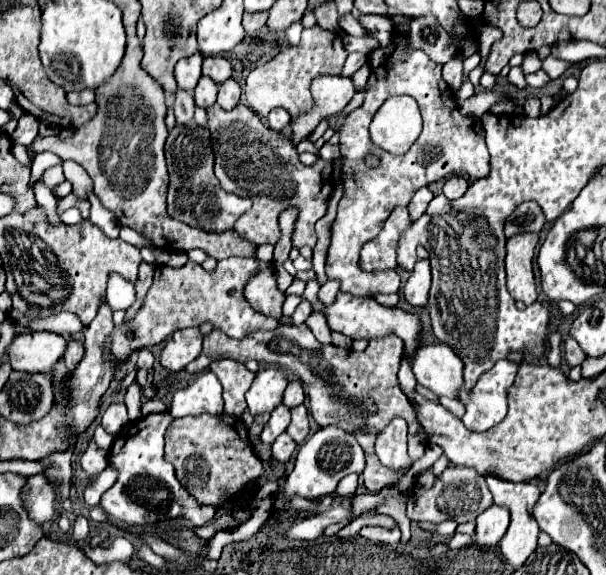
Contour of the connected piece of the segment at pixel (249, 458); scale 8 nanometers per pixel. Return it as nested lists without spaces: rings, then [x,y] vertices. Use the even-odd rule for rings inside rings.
[[[193,416],[193,418],[179,418],[173,420],[165,432],[165,460],[171,462],[175,466],[175,474],[177,480],[181,482],[181,486],[195,496],[195,500],[199,500],[199,504],[211,504],[217,506],[221,502],[227,502],[231,498],[235,498],[237,494],[241,494],[247,484],[253,484],[255,480],[259,480],[265,474],[263,462],[257,458],[253,444],[249,440],[249,432],[247,426],[241,418],[235,416]]]

